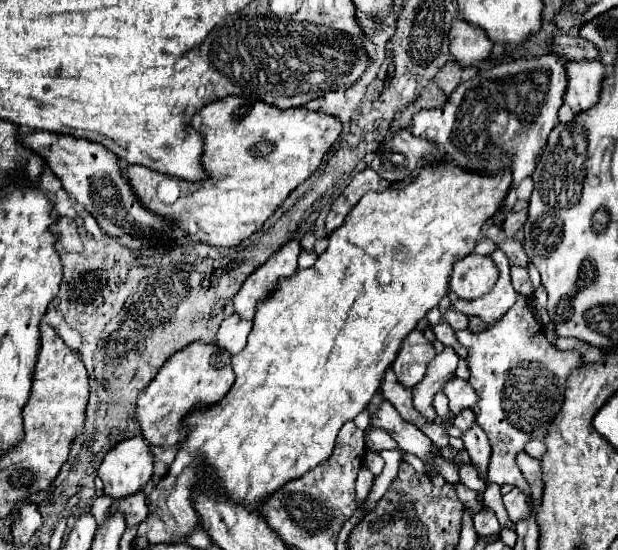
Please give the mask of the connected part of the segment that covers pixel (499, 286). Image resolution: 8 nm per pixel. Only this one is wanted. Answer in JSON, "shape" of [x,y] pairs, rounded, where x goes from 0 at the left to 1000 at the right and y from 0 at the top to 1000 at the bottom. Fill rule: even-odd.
{"shape":[[[801,451],[801,458],[791,465],[811,495],[794,531],[770,545],[741,544],[731,555],[735,564],[757,575],[775,575],[790,595],[811,580],[817,564],[824,564],[837,545],[837,531],[830,524],[827,498],[824,498],[824,473],[820,473],[817,458]]]}

